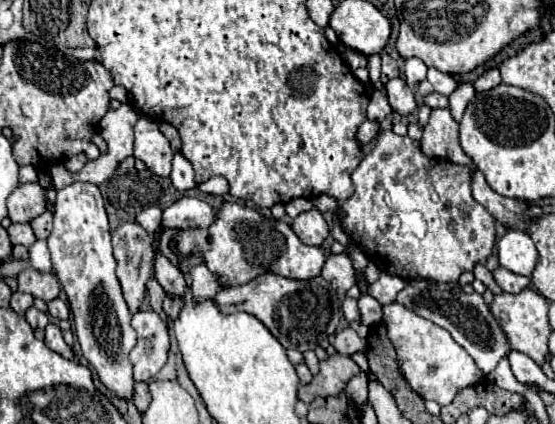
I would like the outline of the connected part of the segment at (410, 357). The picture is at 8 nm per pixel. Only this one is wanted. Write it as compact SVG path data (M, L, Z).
M397 302L385 306L383 322L387 324L389 340L397 350L403 376L421 398L435 400L439 406L447 406L453 402L459 390L473 386L485 378L485 374L475 366L473 358L465 352L463 346L453 340L453 336L445 328L413 314L413 310L409 310L407 306L401 306Z

